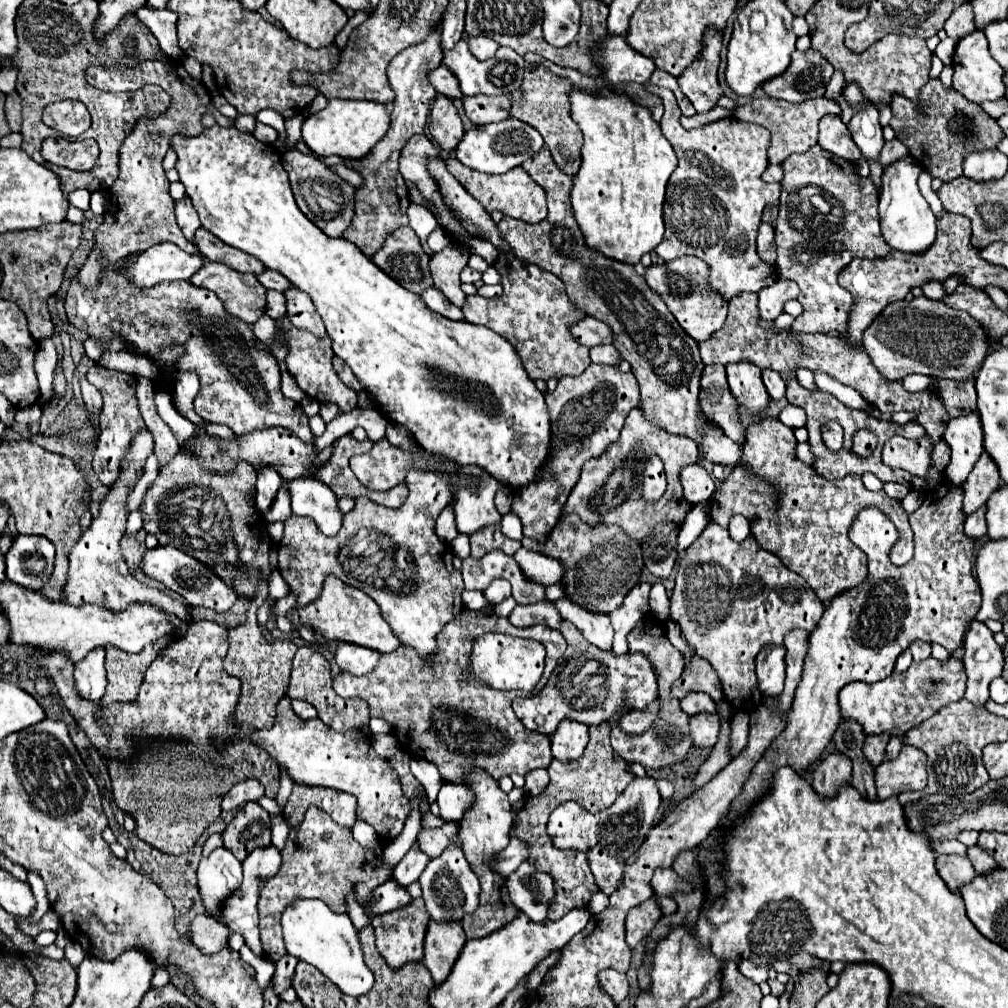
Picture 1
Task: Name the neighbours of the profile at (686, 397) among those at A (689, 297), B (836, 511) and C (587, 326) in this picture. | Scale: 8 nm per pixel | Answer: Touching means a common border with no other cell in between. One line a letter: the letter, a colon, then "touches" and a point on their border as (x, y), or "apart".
A: touches (669, 310)
B: touches (743, 461)
C: touches (605, 323)

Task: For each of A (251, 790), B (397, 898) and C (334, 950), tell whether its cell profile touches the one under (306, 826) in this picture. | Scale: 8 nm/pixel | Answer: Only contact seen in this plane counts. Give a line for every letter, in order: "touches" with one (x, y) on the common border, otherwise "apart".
A: apart
B: touches (374, 890)
C: touches (304, 898)

